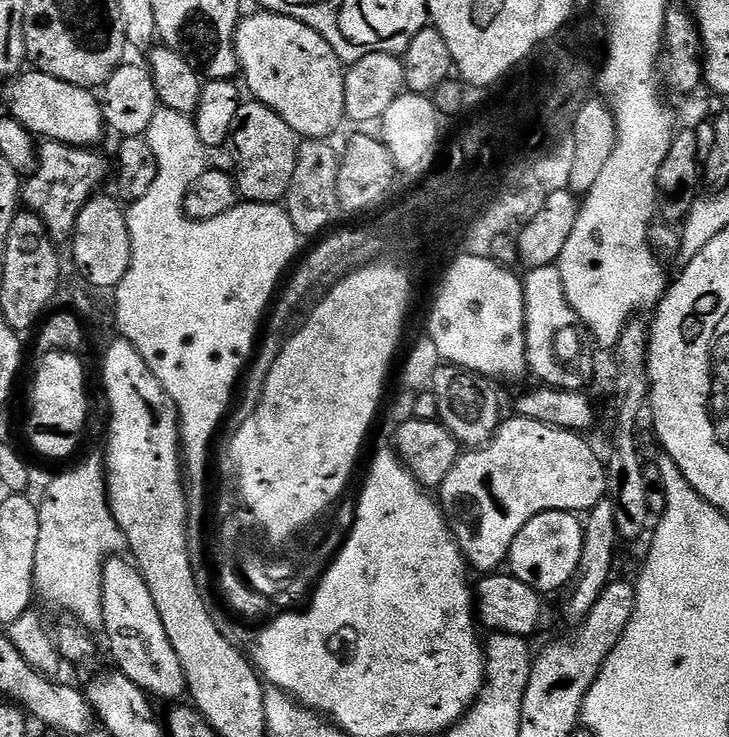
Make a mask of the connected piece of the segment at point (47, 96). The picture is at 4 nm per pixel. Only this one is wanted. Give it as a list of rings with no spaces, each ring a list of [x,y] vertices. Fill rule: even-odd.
[[[35,70],[21,72],[11,81],[8,90],[7,111],[18,122],[22,122],[33,137],[57,140],[73,148],[92,148],[106,133],[101,101],[95,91],[79,88]]]

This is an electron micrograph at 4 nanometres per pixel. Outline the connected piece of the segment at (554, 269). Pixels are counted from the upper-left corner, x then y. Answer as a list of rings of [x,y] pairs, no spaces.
[[[556,264],[531,269],[523,277],[524,285],[524,333],[526,334],[526,354],[528,355],[528,371],[537,376],[541,385],[550,388],[561,388],[567,392],[578,392],[587,389],[587,384],[594,380],[595,358],[592,354],[584,356],[584,340],[576,331],[582,325],[578,314],[570,306],[566,298],[566,290],[562,286],[562,274]]]

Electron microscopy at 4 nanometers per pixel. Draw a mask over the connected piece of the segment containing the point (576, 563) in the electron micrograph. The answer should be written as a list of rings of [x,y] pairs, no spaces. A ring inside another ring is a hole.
[[[543,512],[526,526],[514,538],[506,561],[511,575],[517,576],[526,586],[541,594],[567,589],[580,571],[582,546],[584,545],[584,526],[579,515],[571,512]]]

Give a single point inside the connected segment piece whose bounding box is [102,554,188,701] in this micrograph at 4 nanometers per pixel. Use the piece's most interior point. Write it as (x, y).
(137, 639)

